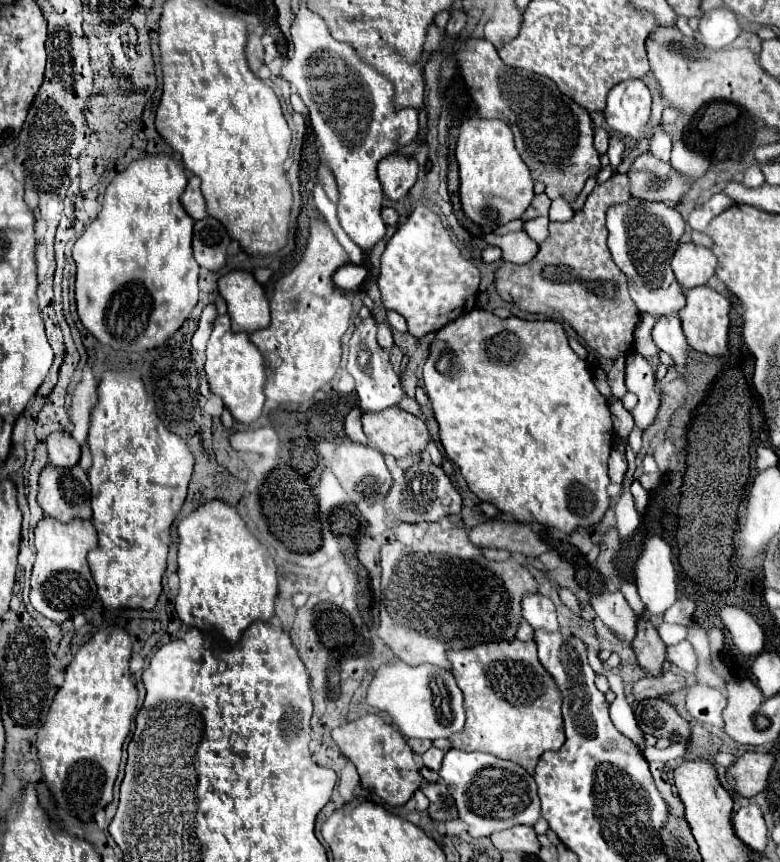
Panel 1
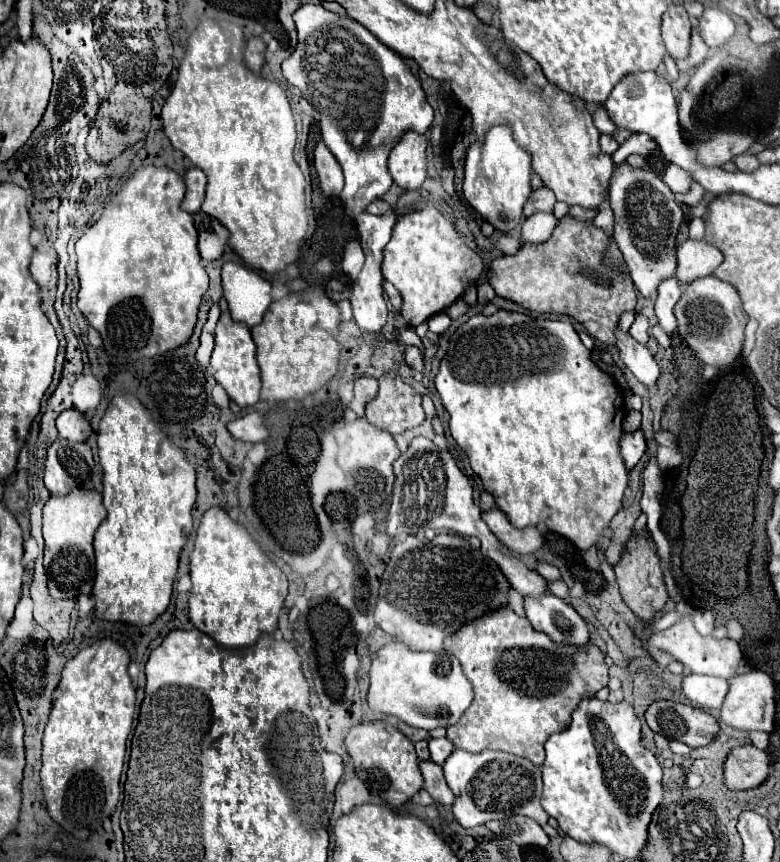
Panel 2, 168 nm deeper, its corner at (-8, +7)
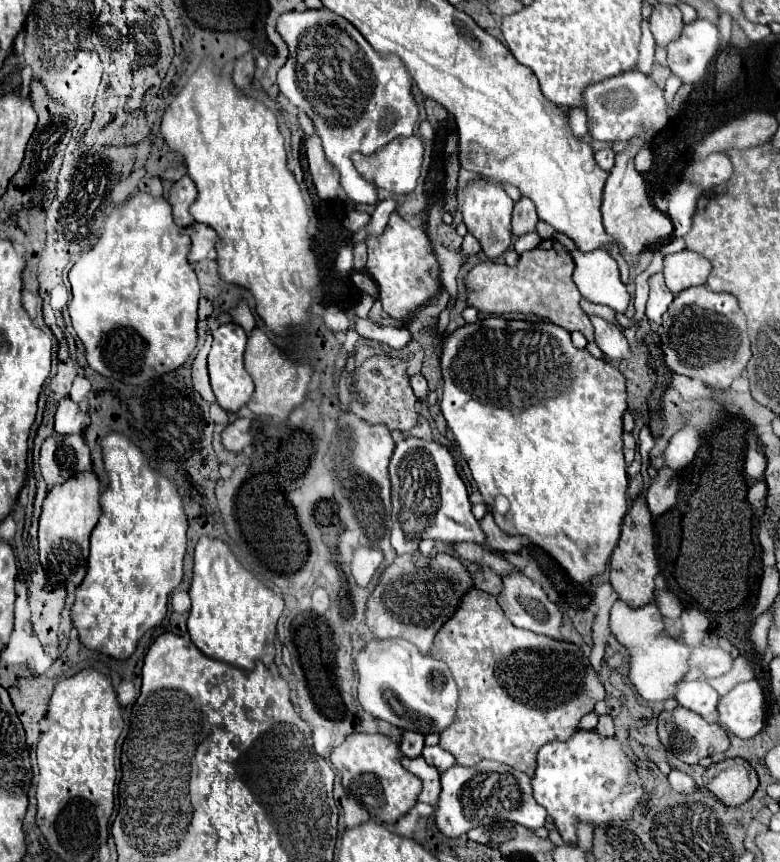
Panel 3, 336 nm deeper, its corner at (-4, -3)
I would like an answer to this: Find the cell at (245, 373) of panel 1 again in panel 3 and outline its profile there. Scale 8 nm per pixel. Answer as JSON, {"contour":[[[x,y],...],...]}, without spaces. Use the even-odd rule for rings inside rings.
{"contour":[[[222,324],[216,330],[212,330],[212,348],[208,354],[208,372],[210,372],[210,384],[212,392],[218,400],[218,404],[226,412],[238,412],[252,396],[254,382],[250,374],[244,368],[244,348],[246,348],[246,332],[238,324]]]}

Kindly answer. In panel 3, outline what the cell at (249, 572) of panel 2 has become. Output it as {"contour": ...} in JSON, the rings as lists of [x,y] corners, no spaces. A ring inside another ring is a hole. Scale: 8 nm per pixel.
{"contour":[[[200,538],[194,552],[194,578],[190,586],[192,610],[188,618],[188,632],[196,648],[220,662],[226,662],[240,670],[252,670],[254,664],[260,660],[268,668],[274,662],[274,636],[276,636],[276,622],[282,614],[284,600],[268,586],[264,586],[254,574],[250,574],[230,552],[230,548],[216,538]]]}

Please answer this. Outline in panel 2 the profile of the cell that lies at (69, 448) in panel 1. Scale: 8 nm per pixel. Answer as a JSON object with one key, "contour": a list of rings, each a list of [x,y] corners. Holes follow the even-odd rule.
{"contour":[[[76,408],[64,410],[56,420],[56,428],[62,440],[74,440],[74,442],[86,442],[92,432],[90,422]]]}

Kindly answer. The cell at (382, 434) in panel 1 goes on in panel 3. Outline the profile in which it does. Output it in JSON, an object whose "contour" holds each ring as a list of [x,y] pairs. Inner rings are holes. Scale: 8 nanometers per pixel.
{"contour":[[[386,354],[372,356],[364,360],[354,370],[354,388],[356,388],[356,400],[350,404],[350,410],[364,418],[370,424],[386,424],[390,430],[410,430],[418,422],[416,412],[416,396],[410,388],[408,374],[406,374],[406,360],[404,358],[392,358]]]}

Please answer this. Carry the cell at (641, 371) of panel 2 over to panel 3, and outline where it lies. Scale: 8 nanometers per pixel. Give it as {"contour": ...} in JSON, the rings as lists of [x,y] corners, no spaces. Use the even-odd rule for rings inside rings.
{"contour":[[[590,316],[594,334],[596,334],[596,344],[598,348],[610,356],[610,358],[630,358],[630,348],[626,338],[622,336],[620,328],[600,316]]]}

